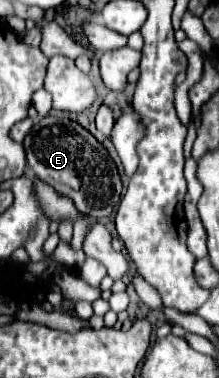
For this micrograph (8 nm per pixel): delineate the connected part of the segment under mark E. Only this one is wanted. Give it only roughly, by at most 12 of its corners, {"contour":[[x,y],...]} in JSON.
{"contour":[[67,116],[23,140],[33,178],[81,214],[109,218],[121,178],[107,150]]}

